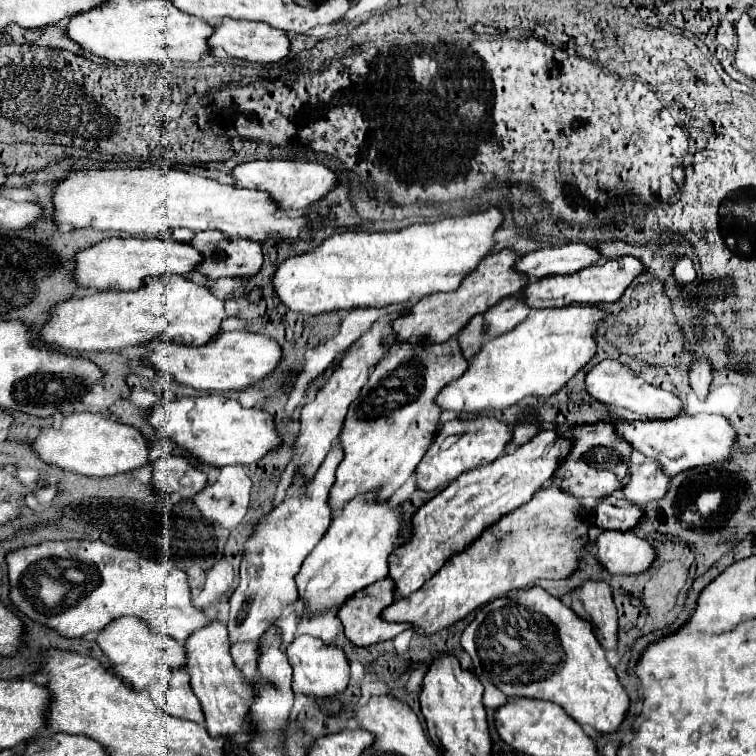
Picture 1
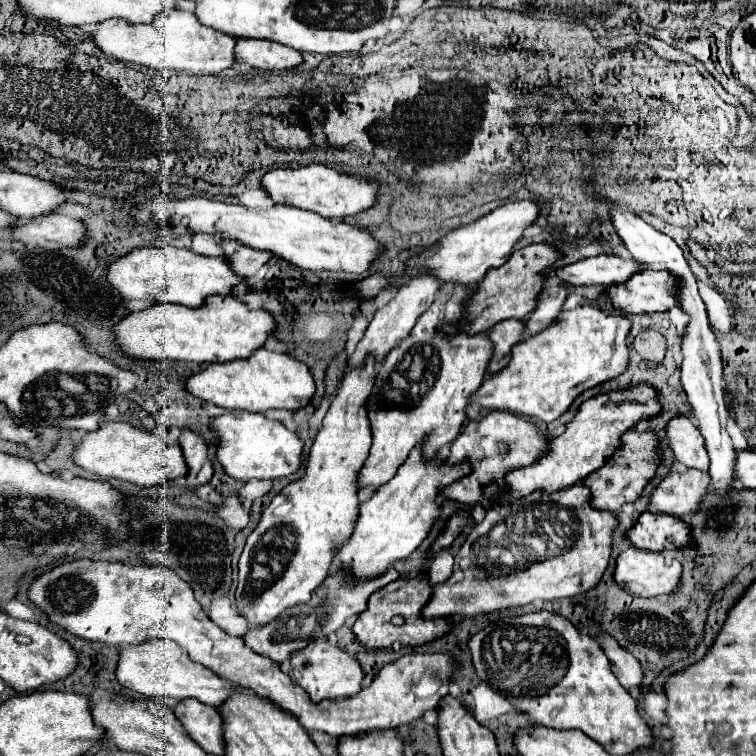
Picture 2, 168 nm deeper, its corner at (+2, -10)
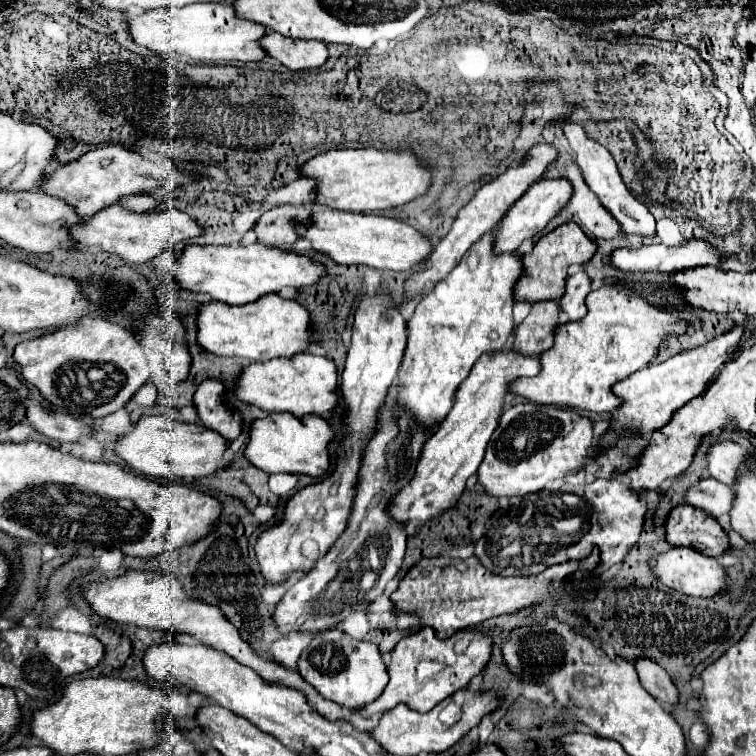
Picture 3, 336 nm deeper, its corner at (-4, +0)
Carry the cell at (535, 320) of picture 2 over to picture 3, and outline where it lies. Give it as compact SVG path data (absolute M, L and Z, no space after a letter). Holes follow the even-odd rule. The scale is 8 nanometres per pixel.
M579 270L577 274L567 278L565 296L561 298L561 310L569 320L579 320L587 314L585 298L589 292L591 292L591 278L587 276L587 272Z

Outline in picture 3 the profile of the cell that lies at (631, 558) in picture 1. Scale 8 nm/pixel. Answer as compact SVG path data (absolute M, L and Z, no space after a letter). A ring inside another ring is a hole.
M671 548L669 552L659 554L659 558L651 570L665 586L669 586L681 594L713 598L727 590L725 568L715 558L703 558L703 554L699 554L697 550L691 550L691 548Z

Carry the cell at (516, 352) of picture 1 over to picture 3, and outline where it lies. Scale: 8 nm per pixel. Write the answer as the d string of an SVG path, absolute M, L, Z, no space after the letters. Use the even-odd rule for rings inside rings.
M605 284L599 290L593 290L587 296L587 316L577 322L567 322L559 326L555 334L555 346L541 354L541 374L535 378L517 378L515 394L547 406L559 408L575 408L575 410L591 410L591 412L609 412L619 410L623 400L613 394L613 384L627 378L629 374L645 368L653 356L657 356L661 344L671 336L683 336L689 328L689 322L677 314L671 314L669 306L655 304L653 300L641 296L635 288L623 288L617 284Z

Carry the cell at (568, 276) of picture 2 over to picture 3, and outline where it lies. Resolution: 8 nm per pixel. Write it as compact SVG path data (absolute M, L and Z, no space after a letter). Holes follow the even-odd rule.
M689 240L683 246L641 246L641 248L621 248L611 254L611 264L623 272L681 272L681 270L691 270L697 266L709 266L709 264L719 264L719 260L725 260L727 254L721 252L719 248L711 246L705 240Z

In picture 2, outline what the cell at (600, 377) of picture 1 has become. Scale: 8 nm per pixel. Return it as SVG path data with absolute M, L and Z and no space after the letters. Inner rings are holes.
M679 414L671 418L665 426L665 436L675 458L683 462L687 468L695 470L709 468L709 456L705 456L705 442L701 440L701 434L697 432L689 416Z

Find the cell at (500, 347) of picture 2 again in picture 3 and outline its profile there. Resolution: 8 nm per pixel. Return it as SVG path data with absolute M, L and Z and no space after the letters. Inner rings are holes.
M547 300L533 306L531 314L515 328L517 338L513 350L521 354L543 354L553 346L553 336L561 324L559 300Z

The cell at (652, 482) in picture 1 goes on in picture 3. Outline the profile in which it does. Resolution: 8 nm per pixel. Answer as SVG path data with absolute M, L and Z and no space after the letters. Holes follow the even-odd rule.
M707 478L707 480L701 480L697 482L685 496L685 500L695 506L695 508L703 508L707 510L709 514L713 516L721 516L721 514L729 514L731 508L733 508L733 500L735 500L735 492L713 480L713 478Z

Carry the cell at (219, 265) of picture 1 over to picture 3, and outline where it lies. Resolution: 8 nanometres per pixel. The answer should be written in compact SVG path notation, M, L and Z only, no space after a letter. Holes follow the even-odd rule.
M293 204L277 206L265 212L253 230L257 232L259 242L267 246L279 246L279 248L283 246L285 250L289 250L291 244L299 238L295 226L297 224L309 226L311 214L313 210L307 206L293 206Z

